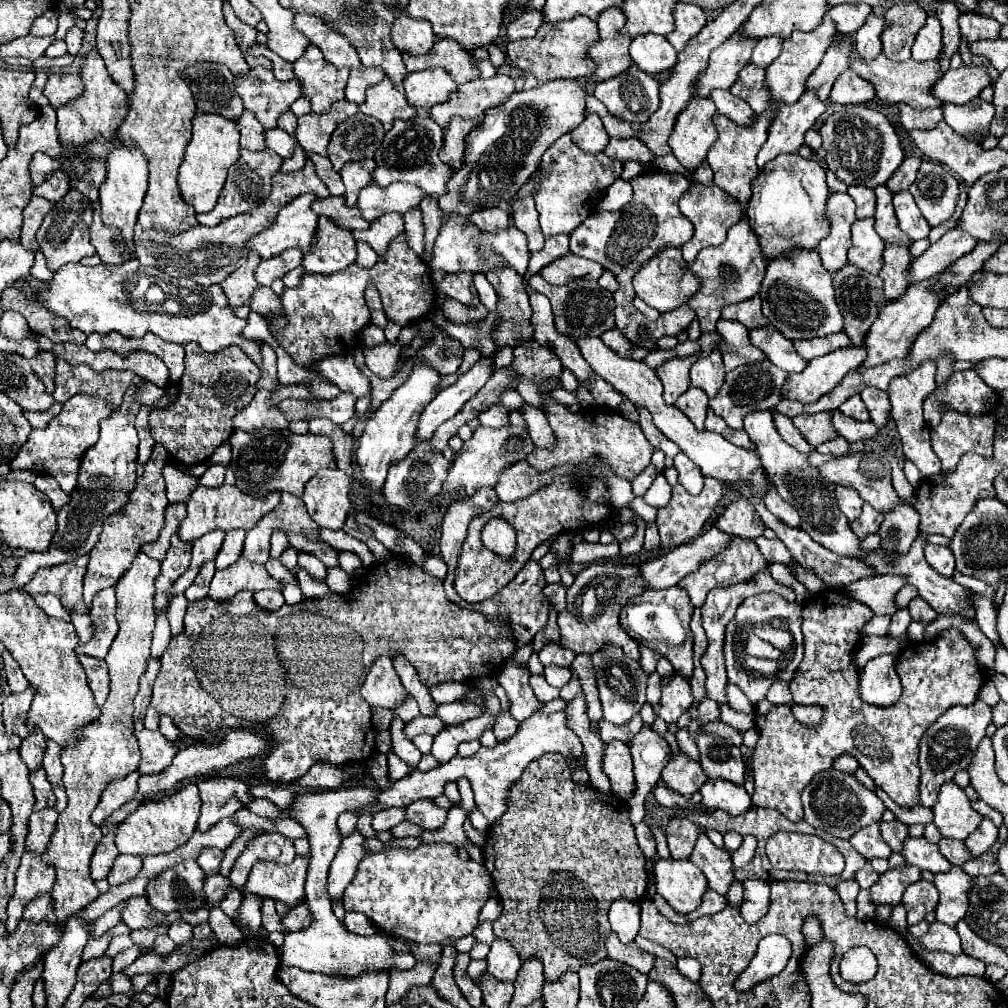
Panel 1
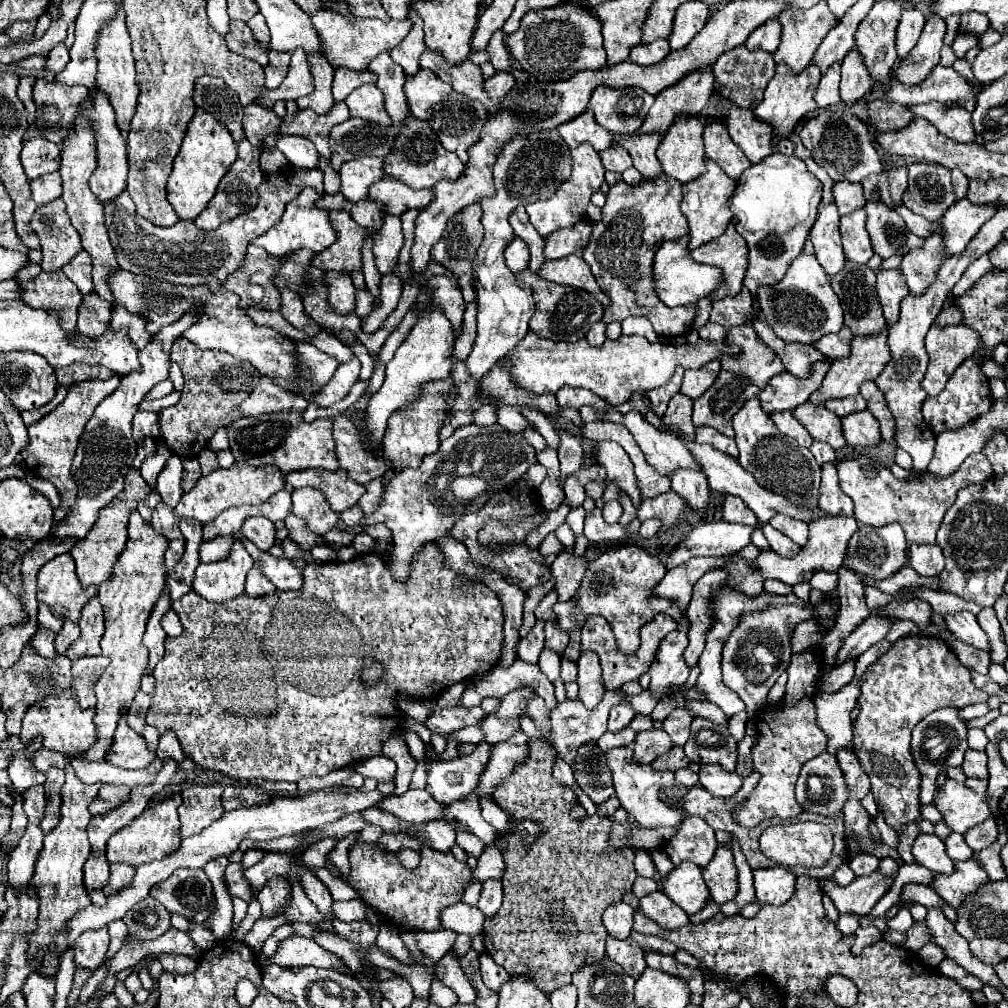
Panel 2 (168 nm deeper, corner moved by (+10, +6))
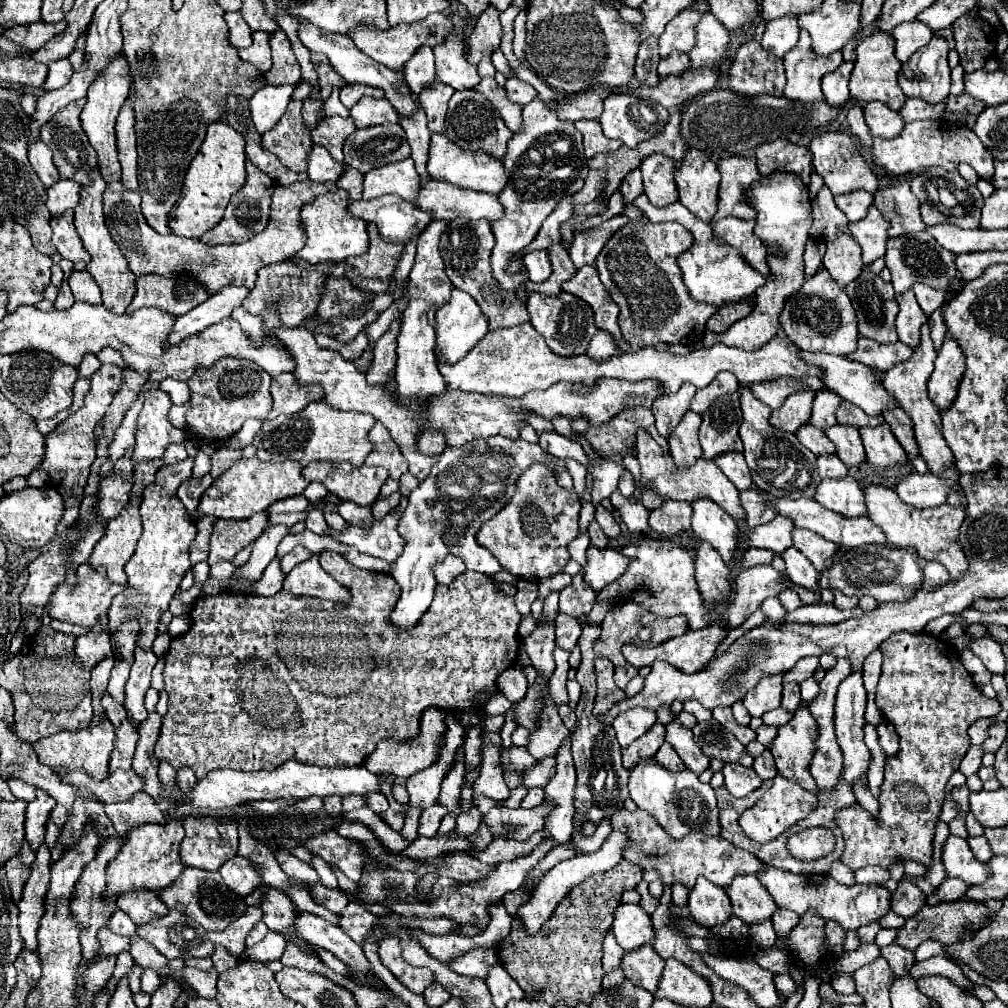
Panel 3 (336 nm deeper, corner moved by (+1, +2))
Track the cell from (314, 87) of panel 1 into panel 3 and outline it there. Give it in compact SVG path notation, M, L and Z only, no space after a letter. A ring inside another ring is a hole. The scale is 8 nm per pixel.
M334 88L334 90L332 90L332 96L324 102L324 106L322 106L322 114L324 114L324 116L334 116L334 114L338 114L338 116L342 116L342 118L348 116L348 108L340 102L338 92L340 92L340 88Z

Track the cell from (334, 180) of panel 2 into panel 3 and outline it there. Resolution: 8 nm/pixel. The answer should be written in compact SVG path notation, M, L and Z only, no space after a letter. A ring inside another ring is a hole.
M344 168L344 174L338 178L336 186L344 188L348 192L350 200L360 200L362 198L362 180L364 180L364 176L360 172L356 172L352 168L350 170Z

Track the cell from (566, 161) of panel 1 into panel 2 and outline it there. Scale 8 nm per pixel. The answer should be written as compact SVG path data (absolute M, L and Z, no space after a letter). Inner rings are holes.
M591 144L577 146L573 150L573 176L565 184L561 184L561 188L553 194L553 198L527 206L531 224L535 226L535 230L541 236L549 236L551 232L555 232L559 228L567 228L569 224L577 224L577 220L585 220L591 196L593 196L593 192L597 192L601 188L603 182L605 182L605 168L599 160L599 154L593 150Z

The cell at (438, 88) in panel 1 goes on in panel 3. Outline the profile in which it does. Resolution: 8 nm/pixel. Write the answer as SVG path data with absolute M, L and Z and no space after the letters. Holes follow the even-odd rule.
M434 82L426 92L418 94L420 104L426 110L428 116L428 128L430 132L444 132L444 118L446 118L446 104L450 100L450 96L454 94L454 88L450 88L448 84L442 82Z

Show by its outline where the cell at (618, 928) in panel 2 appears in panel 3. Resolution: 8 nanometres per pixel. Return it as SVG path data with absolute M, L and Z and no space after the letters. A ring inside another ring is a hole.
M620 904L614 912L612 932L624 950L634 950L650 944L654 928L650 916L638 904Z

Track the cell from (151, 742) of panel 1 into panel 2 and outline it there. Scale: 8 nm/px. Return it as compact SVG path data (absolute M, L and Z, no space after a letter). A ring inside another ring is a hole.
M121 718L115 732L115 742L109 748L105 762L125 770L141 770L147 768L153 760L155 754L147 748L145 740L127 726L125 718Z

